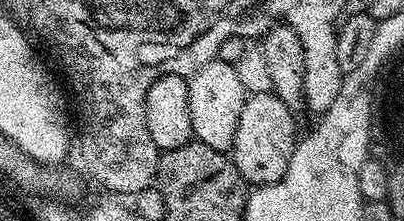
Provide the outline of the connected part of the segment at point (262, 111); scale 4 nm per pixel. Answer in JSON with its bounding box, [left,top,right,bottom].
[232,93,296,187]

